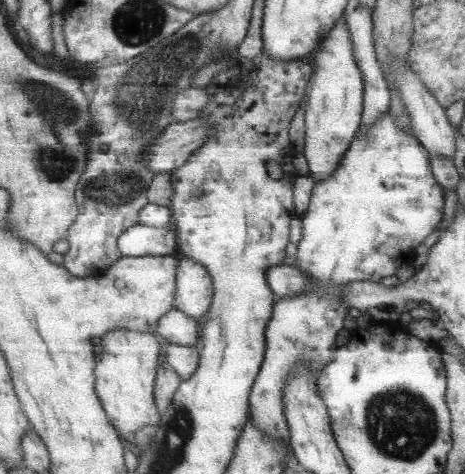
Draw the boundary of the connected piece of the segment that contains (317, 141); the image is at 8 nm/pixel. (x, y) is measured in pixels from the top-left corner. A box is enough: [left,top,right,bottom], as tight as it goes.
[304,17,364,181]

